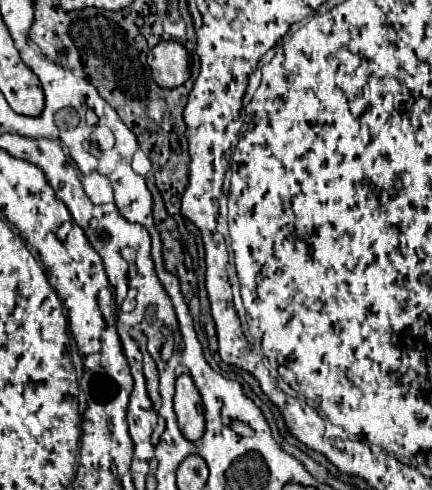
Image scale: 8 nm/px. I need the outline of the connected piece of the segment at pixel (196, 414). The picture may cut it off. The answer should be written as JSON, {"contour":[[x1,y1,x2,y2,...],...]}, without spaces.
{"contour":[[180,375,176,381,174,411,178,415,178,427,188,441,196,441,204,435,204,407,190,375]]}

